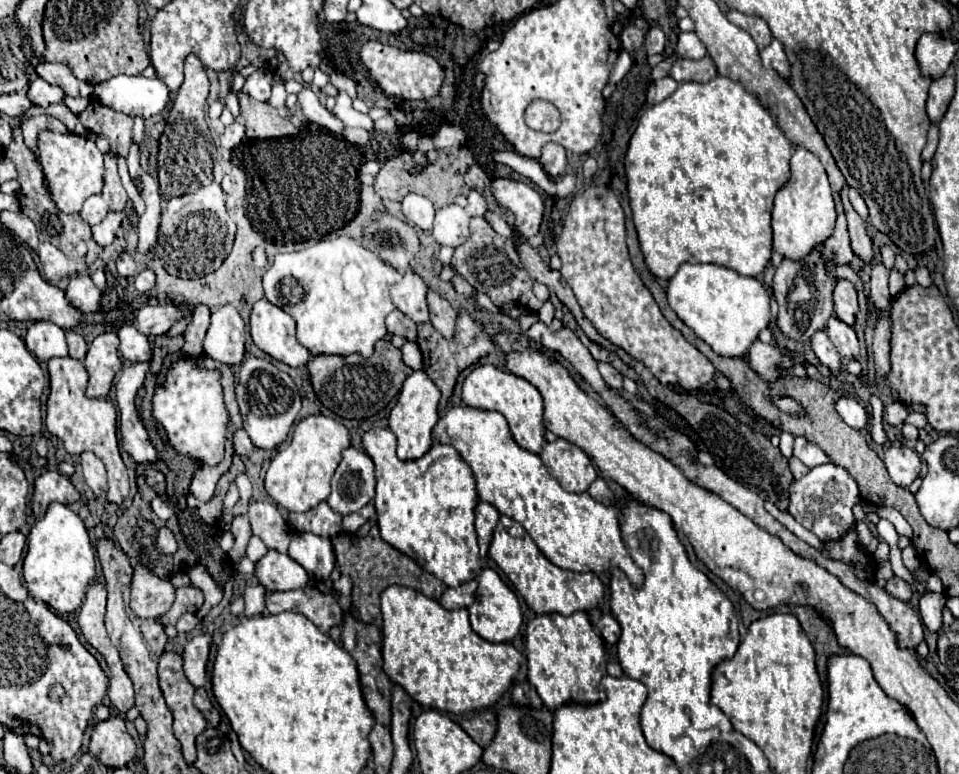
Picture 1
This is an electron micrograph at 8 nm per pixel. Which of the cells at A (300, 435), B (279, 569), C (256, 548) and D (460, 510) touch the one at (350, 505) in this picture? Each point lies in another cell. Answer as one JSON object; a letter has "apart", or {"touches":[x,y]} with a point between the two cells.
{"A":{"touches":[335,471]},"B":"apart","C":"apart","D":{"touches":[374,472]}}

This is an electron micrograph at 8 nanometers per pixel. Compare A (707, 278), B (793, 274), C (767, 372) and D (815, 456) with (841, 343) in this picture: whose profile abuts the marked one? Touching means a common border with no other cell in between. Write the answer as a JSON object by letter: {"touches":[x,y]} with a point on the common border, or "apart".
{"A":"apart","B":{"touches":[827,321]},"C":"apart","D":"apart"}

